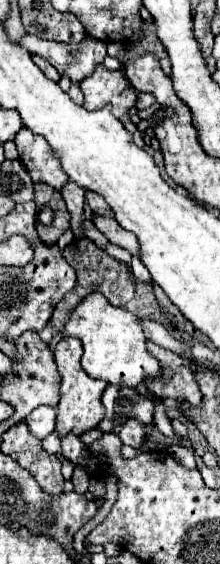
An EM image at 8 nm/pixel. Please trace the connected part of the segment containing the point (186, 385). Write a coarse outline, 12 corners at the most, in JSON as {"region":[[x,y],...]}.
{"region":[[164,350],[162,368],[172,368],[168,384],[148,382],[148,390],[174,404],[200,406],[200,388],[186,362]]}

